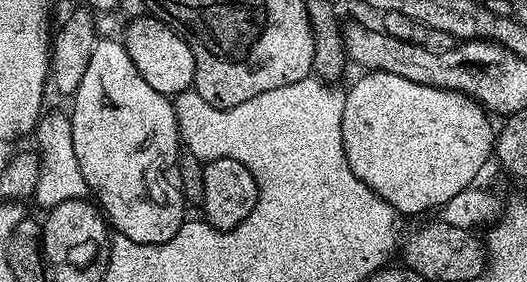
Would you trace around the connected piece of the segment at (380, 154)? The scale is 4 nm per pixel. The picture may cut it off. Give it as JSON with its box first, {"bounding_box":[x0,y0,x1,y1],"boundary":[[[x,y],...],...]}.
{"bounding_box":[342,71,494,214],"boundary":[[[371,71],[363,74],[352,86],[347,86],[344,94],[344,110],[342,111],[342,143],[346,151],[346,159],[350,163],[350,171],[354,171],[354,175],[358,175],[358,179],[362,183],[366,183],[366,187],[370,187],[377,195],[386,203],[390,203],[390,207],[396,209],[397,214],[404,213],[424,213],[427,209],[439,210],[446,202],[452,201],[455,197],[459,197],[463,189],[469,188],[473,184],[472,181],[484,169],[488,157],[494,153],[494,125],[490,120],[489,114],[483,105],[473,101],[465,93],[456,93],[453,89],[439,89],[438,87],[430,87],[422,83],[410,83],[410,79],[402,79],[402,75],[390,75],[389,73],[374,73]]]}

